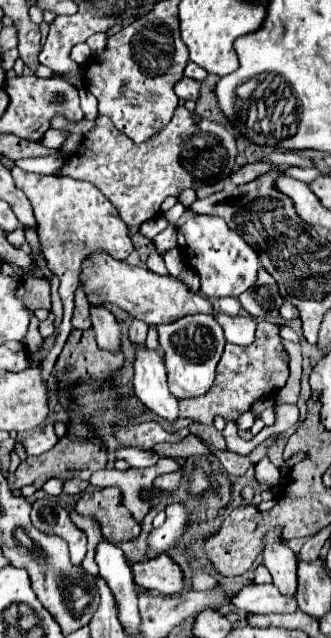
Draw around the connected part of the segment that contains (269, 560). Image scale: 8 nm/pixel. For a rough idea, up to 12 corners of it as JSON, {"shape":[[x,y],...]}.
{"shape":[[264,539],[264,565],[282,595],[294,595],[296,555],[278,539]]}

